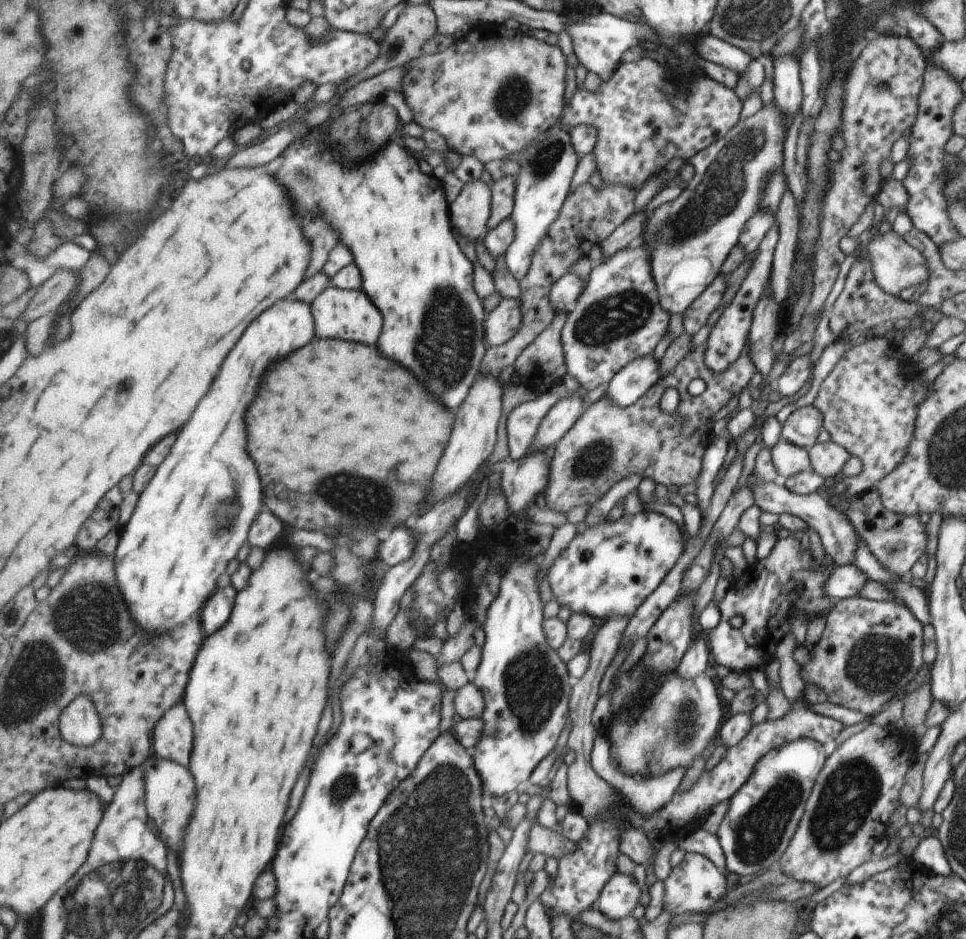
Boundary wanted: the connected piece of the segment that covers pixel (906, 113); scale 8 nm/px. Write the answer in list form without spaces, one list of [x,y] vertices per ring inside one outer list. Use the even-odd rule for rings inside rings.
[[[885,33],[870,35],[867,44],[858,50],[857,58],[853,60],[850,68],[852,70],[851,72],[848,71],[844,81],[844,106],[842,130],[840,131],[844,140],[844,148],[839,152],[839,161],[830,164],[832,172],[830,174],[830,190],[826,191],[820,205],[822,218],[820,219],[818,248],[813,254],[814,270],[811,280],[813,283],[811,296],[798,322],[798,327],[785,335],[781,352],[786,355],[792,353],[805,341],[813,339],[818,312],[823,301],[827,298],[827,294],[831,292],[831,286],[837,278],[839,266],[845,257],[840,248],[837,248],[837,244],[845,236],[845,232],[857,222],[857,218],[864,211],[863,208],[869,204],[869,200],[881,189],[883,179],[879,174],[879,165],[882,160],[889,159],[889,148],[901,136],[901,132],[903,130],[909,132],[911,125],[917,120],[918,94],[922,90],[922,78],[925,76],[926,62],[923,58],[923,52],[909,37]]]

